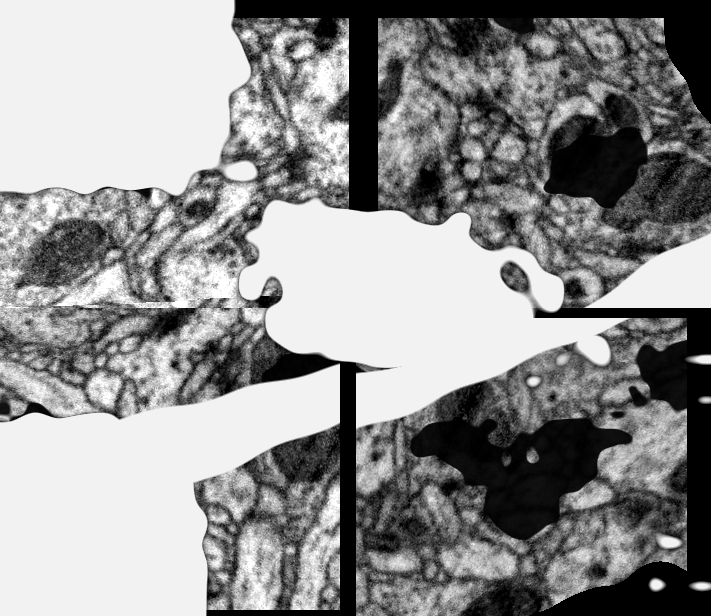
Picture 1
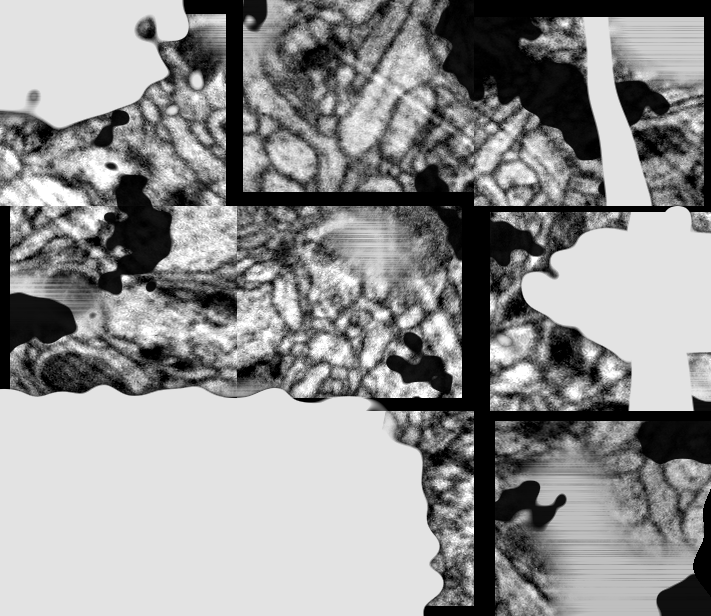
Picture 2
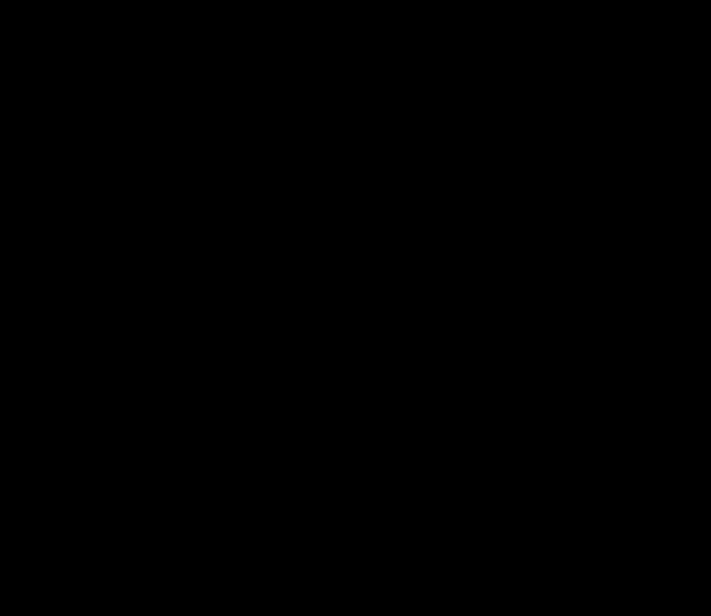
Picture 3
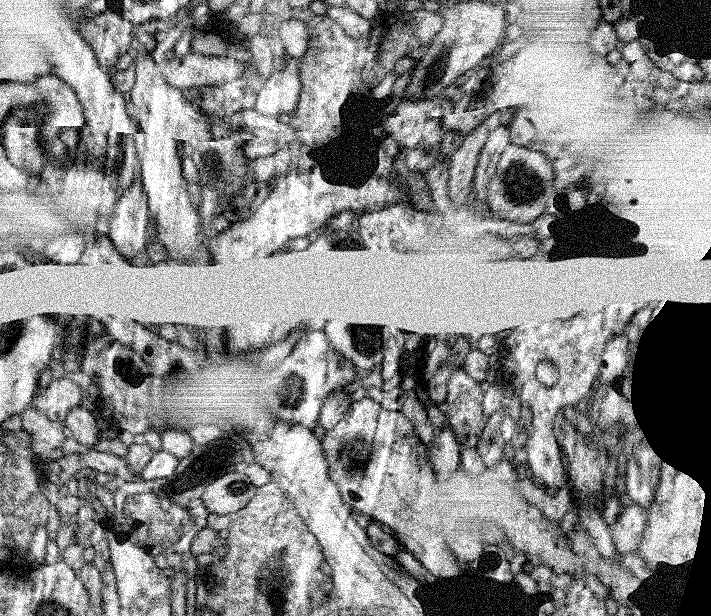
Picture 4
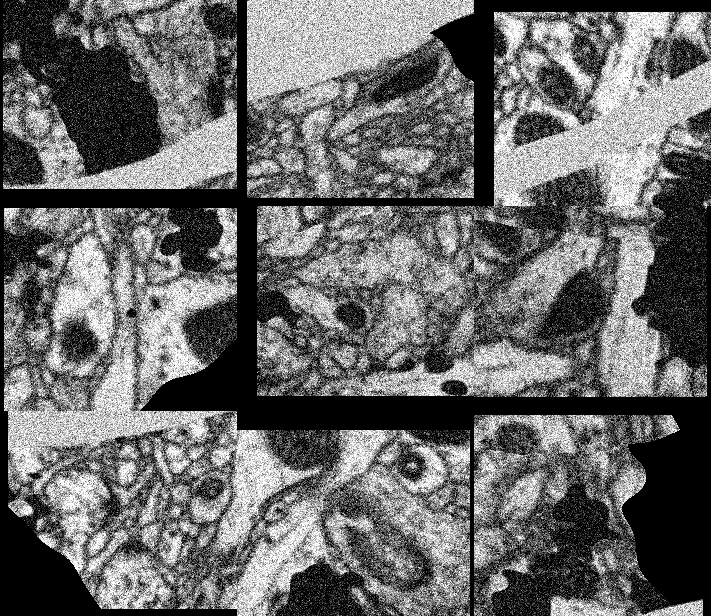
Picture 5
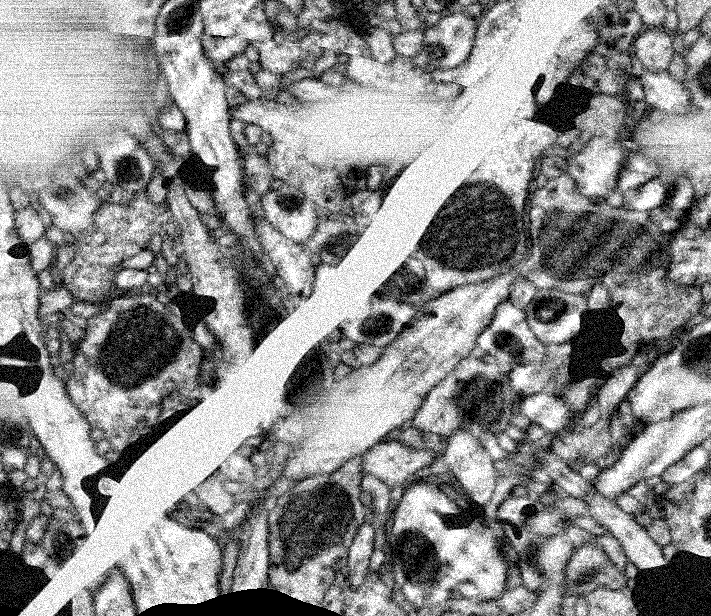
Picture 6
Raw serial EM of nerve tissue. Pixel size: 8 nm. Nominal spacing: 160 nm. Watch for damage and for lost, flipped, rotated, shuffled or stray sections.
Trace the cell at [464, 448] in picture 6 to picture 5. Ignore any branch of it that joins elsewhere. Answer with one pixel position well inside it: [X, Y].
[308, 98]

